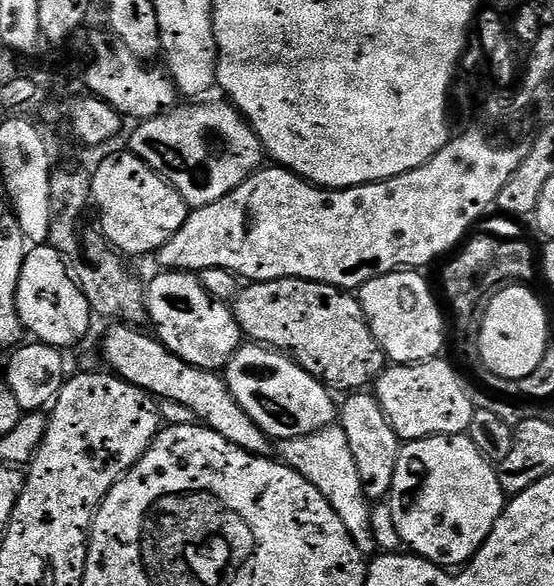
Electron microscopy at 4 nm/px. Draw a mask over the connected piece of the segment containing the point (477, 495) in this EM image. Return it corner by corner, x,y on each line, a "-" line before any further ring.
470,435
426,436
424,440
408,440
400,447
389,507
397,534
414,555
440,566
463,566
487,543
493,526
503,517
505,493
496,465
477,450

